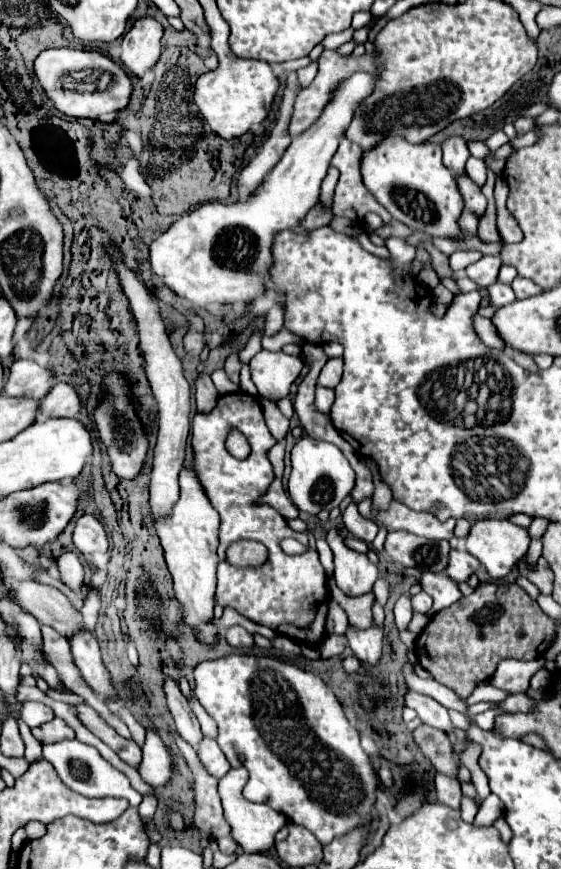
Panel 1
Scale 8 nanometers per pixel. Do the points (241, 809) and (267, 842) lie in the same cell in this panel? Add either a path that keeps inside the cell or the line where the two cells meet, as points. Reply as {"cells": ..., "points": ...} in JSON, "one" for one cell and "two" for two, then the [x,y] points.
{"cells":"one","points":[[249,829]]}

